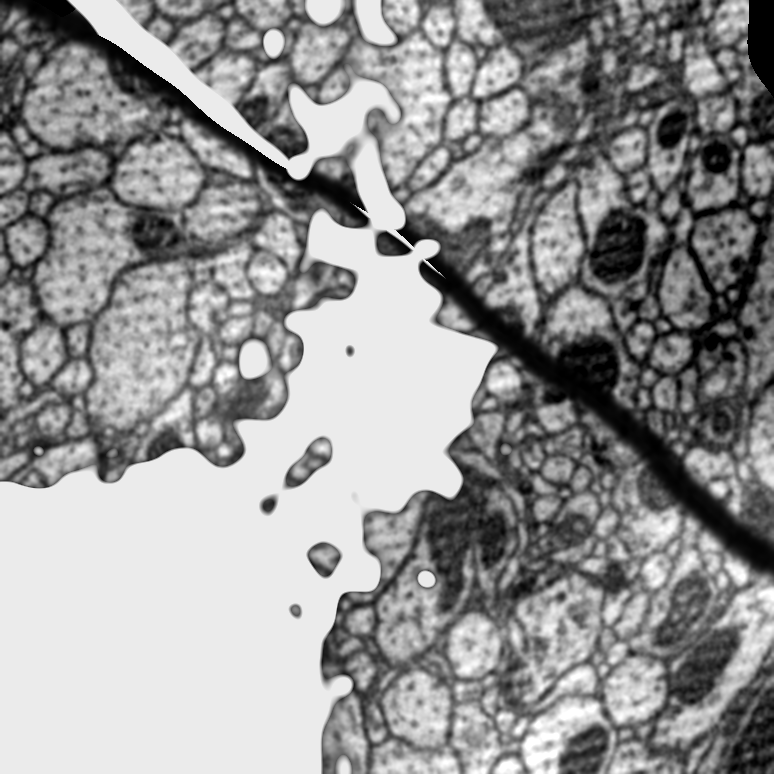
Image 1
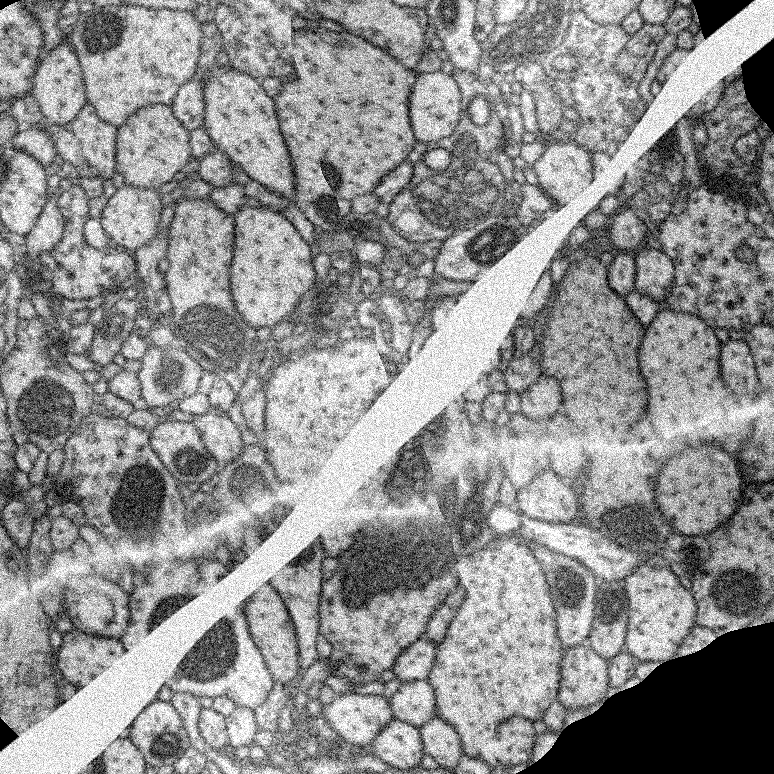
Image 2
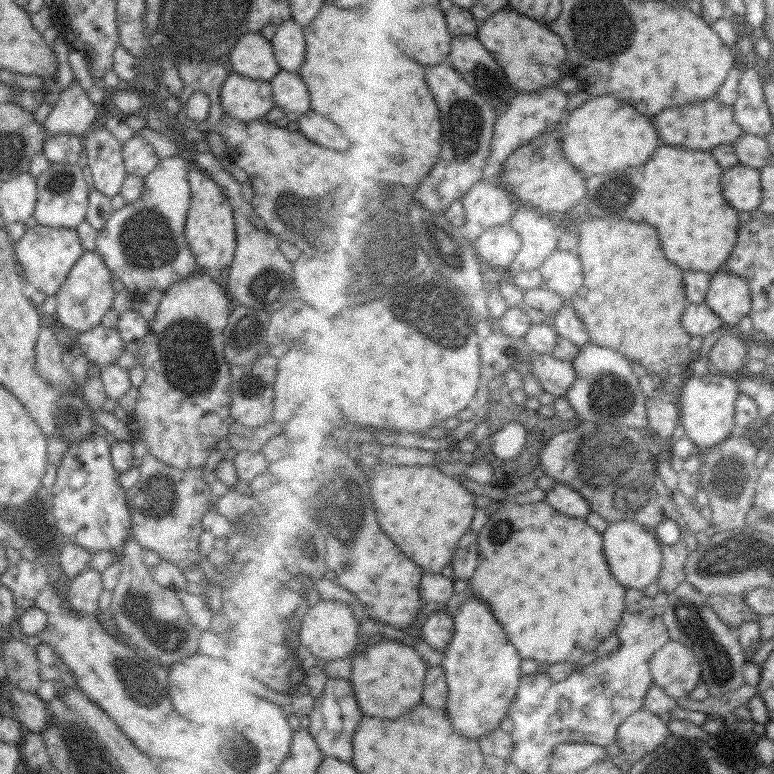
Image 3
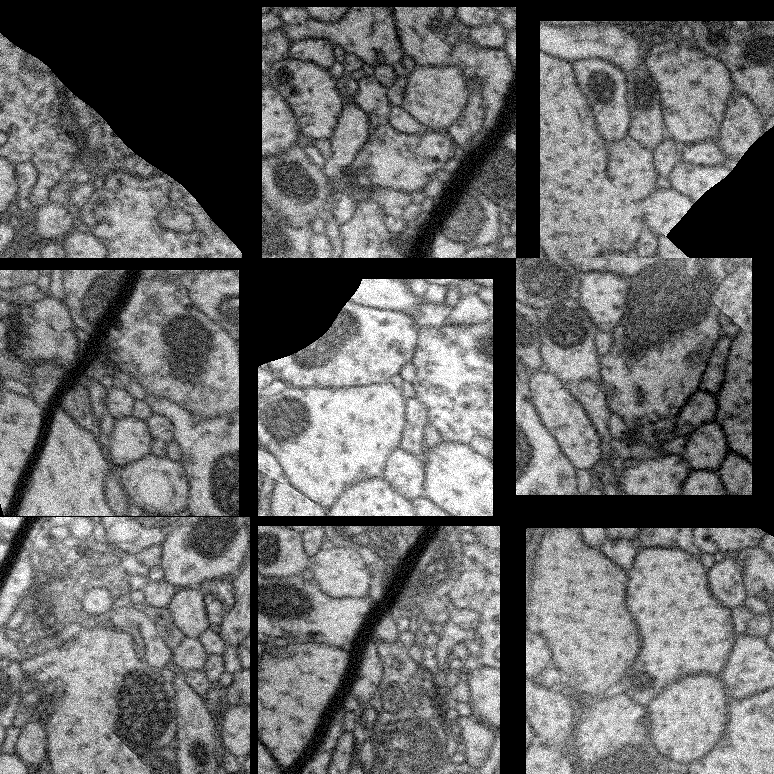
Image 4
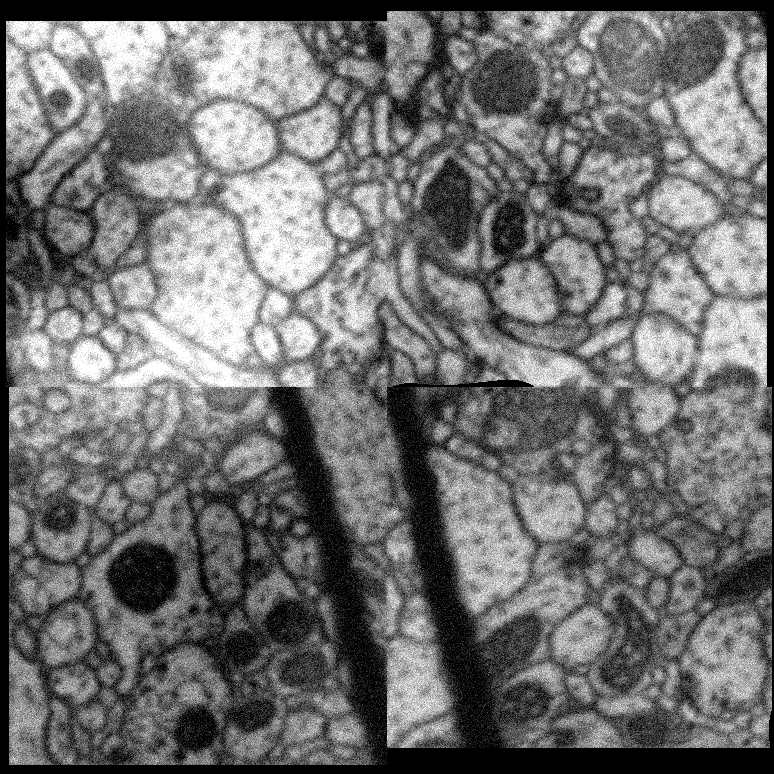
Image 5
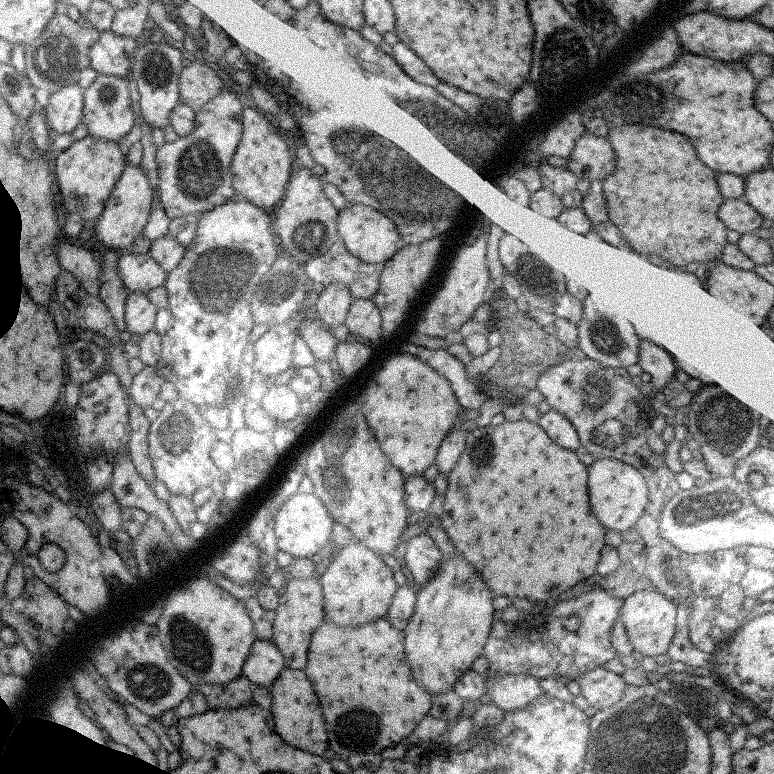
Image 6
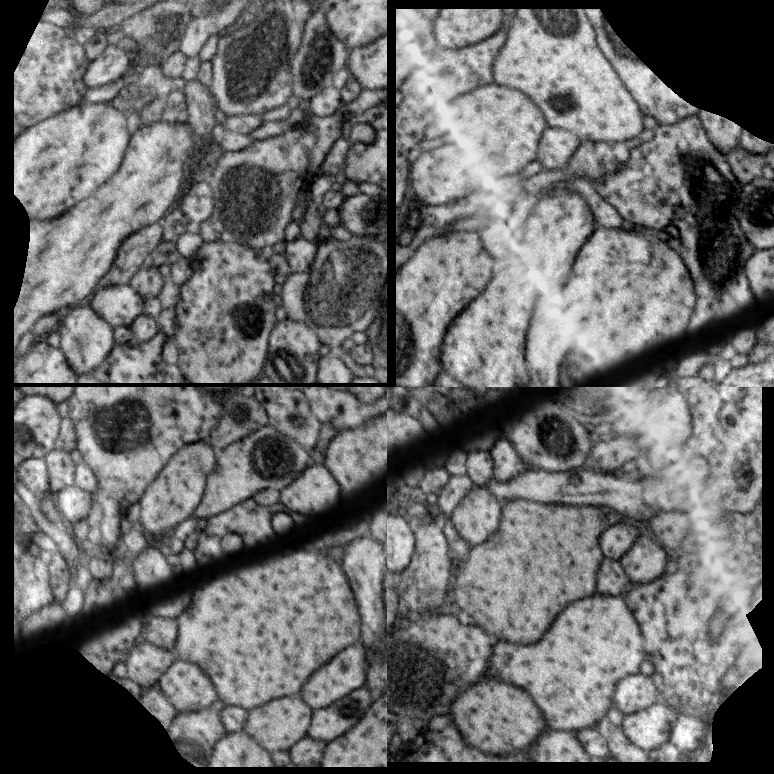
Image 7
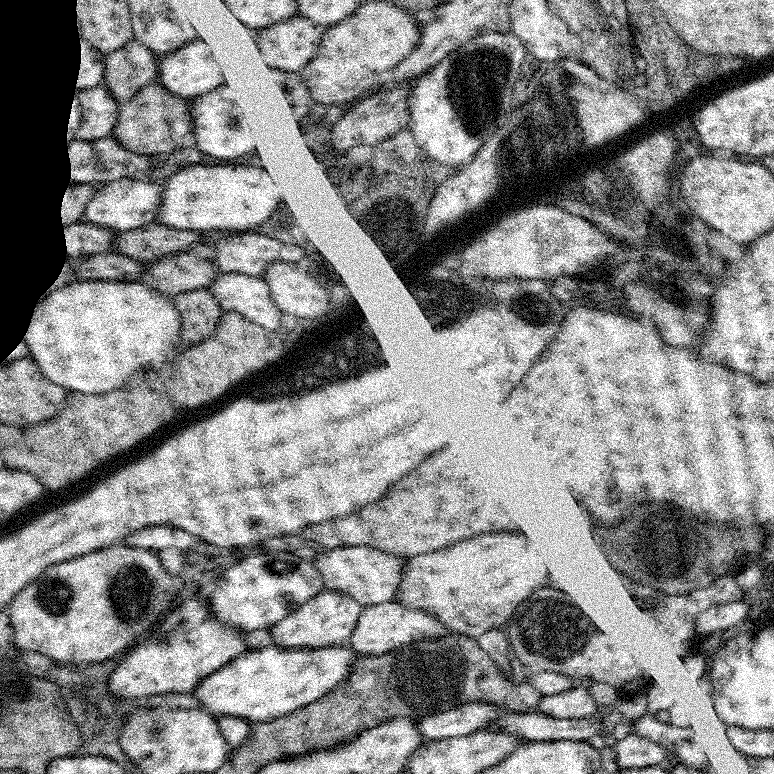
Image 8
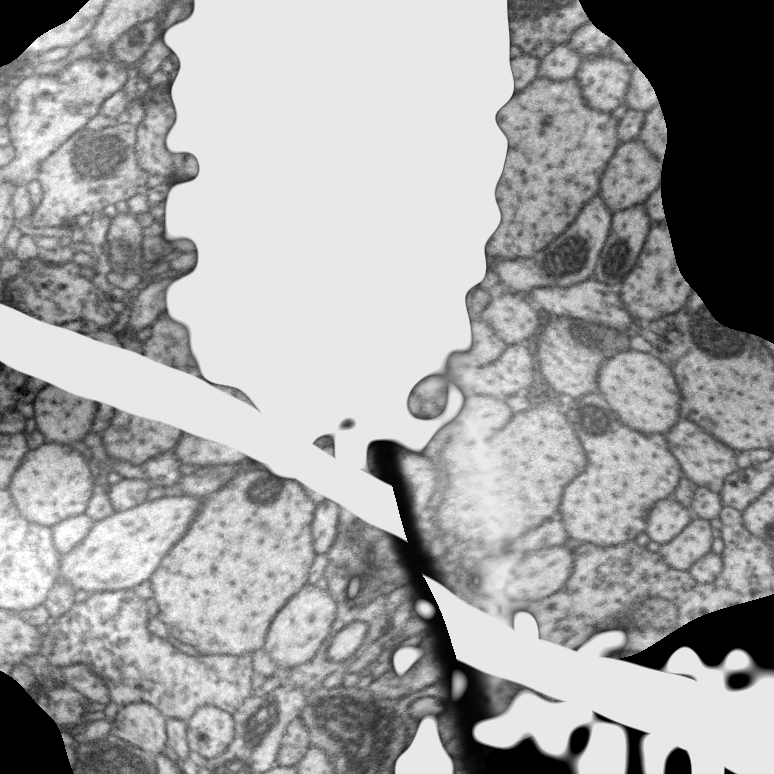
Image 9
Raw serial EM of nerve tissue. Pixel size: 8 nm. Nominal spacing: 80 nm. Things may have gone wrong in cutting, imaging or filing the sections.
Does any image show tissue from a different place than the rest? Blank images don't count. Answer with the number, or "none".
8

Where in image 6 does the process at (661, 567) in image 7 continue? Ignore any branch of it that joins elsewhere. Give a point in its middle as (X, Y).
(767, 192)

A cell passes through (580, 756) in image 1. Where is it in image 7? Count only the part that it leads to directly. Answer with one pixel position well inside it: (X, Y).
(377, 65)

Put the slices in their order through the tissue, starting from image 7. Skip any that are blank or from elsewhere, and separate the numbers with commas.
7, 5, 4, 2, 9, 3, 1, 6

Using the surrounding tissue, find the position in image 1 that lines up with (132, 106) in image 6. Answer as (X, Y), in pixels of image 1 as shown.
(692, 169)

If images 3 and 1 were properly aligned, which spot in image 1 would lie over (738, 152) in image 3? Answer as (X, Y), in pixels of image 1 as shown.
(22, 206)

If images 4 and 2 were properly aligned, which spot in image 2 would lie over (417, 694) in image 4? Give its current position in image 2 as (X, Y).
(492, 147)

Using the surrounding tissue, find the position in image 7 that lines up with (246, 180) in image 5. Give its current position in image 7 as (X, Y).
(522, 679)

